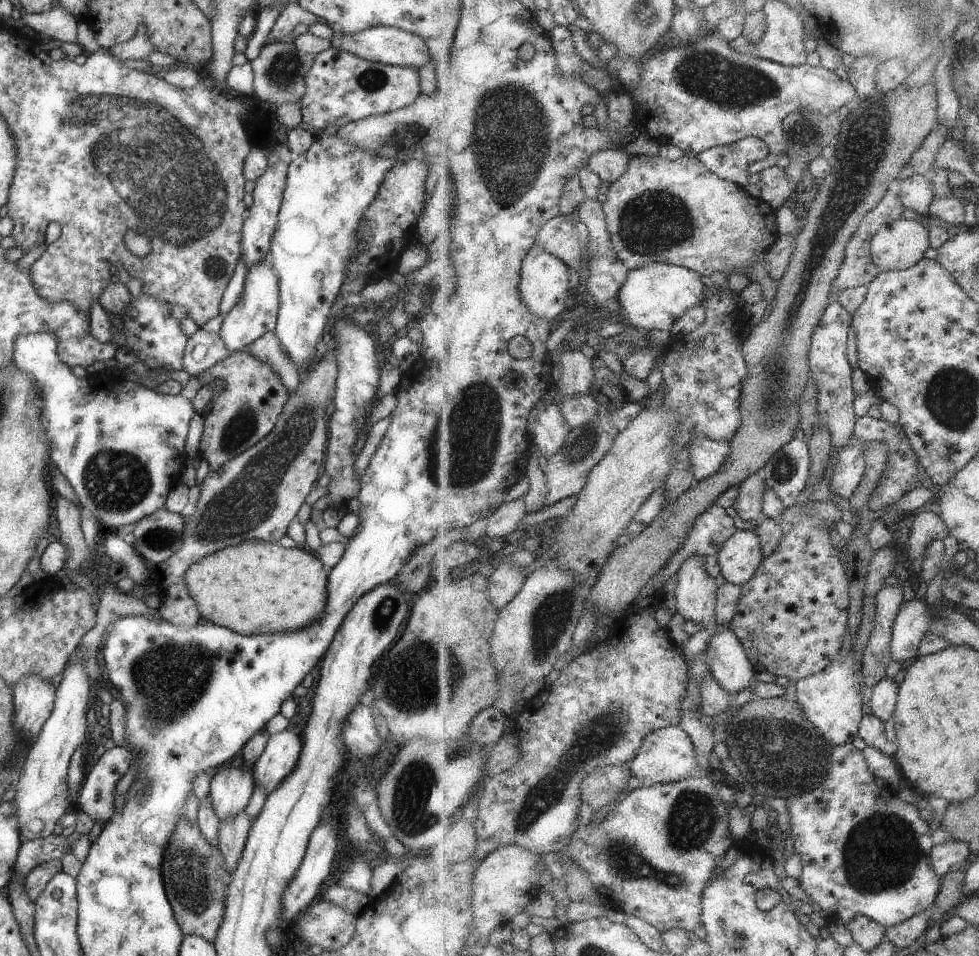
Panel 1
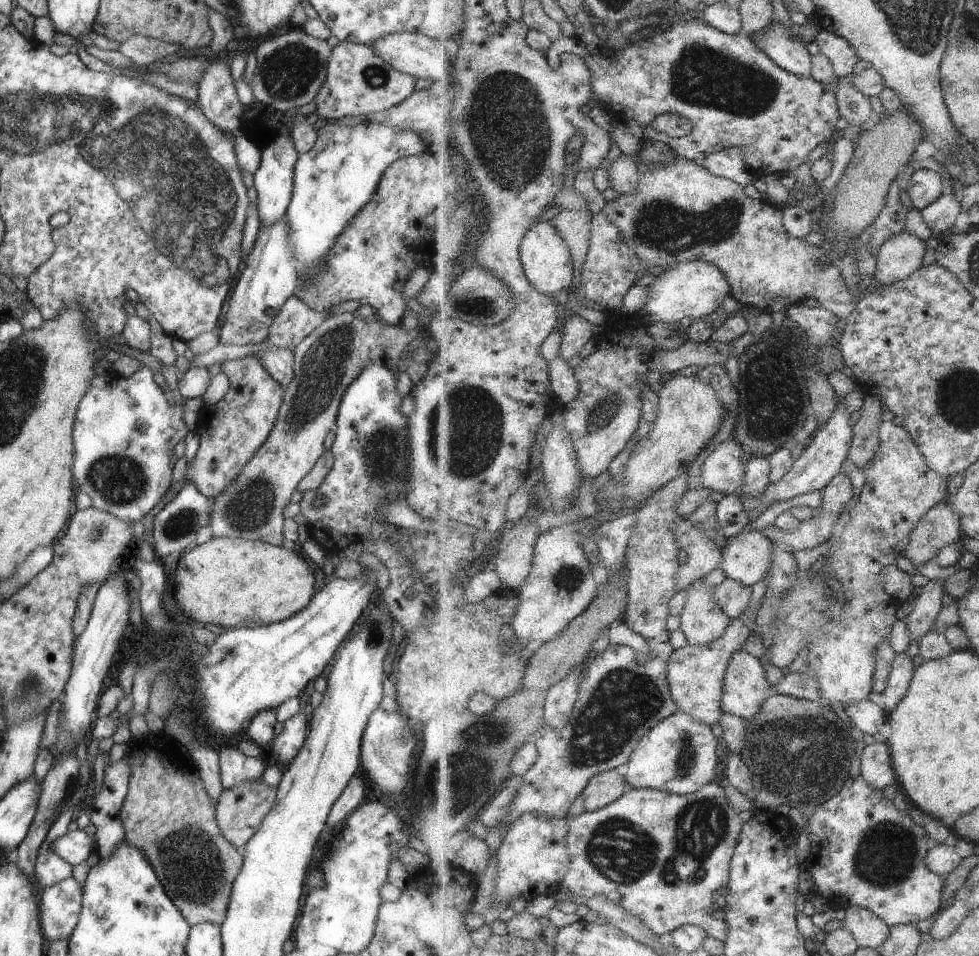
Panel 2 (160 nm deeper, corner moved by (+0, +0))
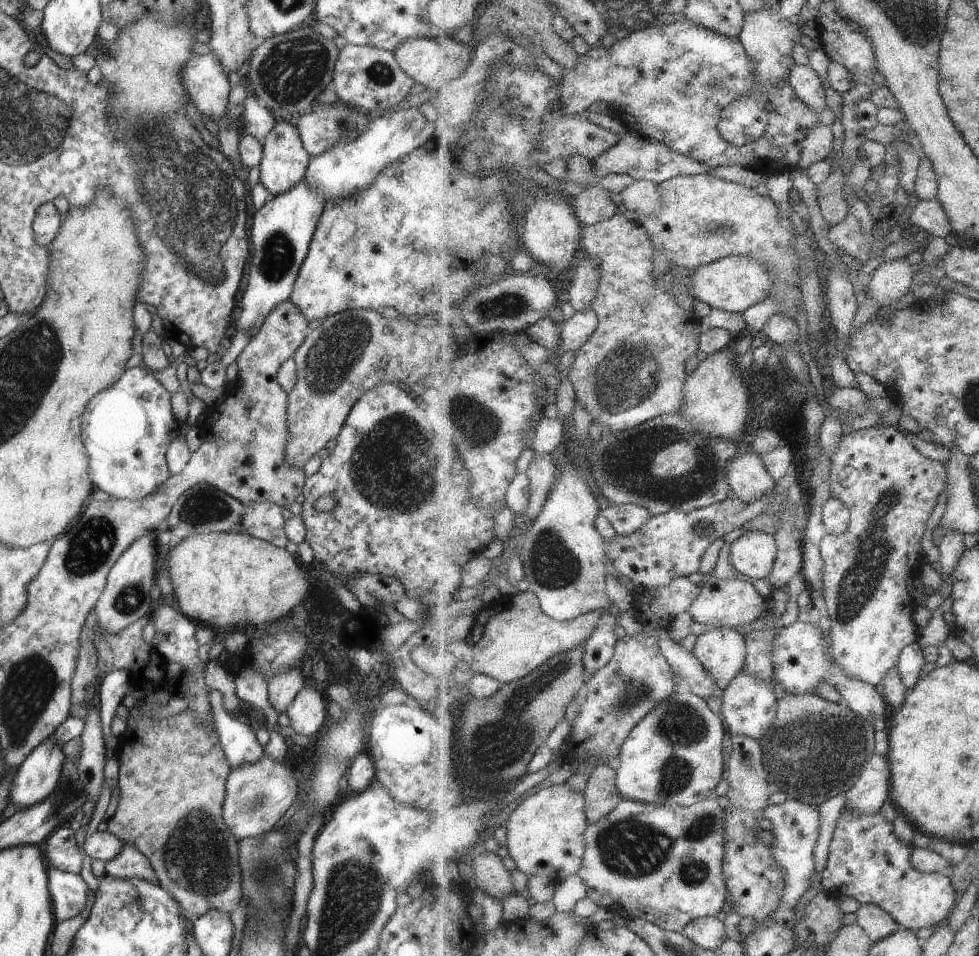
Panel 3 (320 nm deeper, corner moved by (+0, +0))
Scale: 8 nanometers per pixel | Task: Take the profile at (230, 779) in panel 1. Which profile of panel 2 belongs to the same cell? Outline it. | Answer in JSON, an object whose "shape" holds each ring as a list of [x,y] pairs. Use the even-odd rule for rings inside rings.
{"shape":[[[217,747],[219,780],[222,790],[229,790],[241,782],[259,780],[266,765],[263,757],[248,758],[237,747]]]}

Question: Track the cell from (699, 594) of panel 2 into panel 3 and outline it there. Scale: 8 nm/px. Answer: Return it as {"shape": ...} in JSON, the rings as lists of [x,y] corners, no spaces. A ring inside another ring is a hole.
{"shape":[[[730,626],[707,627],[705,634],[698,636],[693,653],[705,667],[705,670],[714,678],[716,687],[720,691],[717,694],[720,696],[723,696],[733,679],[746,668],[746,638],[737,630],[732,630]]]}

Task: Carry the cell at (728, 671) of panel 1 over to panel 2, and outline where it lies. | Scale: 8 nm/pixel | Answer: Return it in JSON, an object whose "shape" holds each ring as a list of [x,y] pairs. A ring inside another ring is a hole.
{"shape":[[[744,649],[731,656],[724,681],[723,712],[747,722],[761,713],[764,703],[772,695],[765,663]]]}

